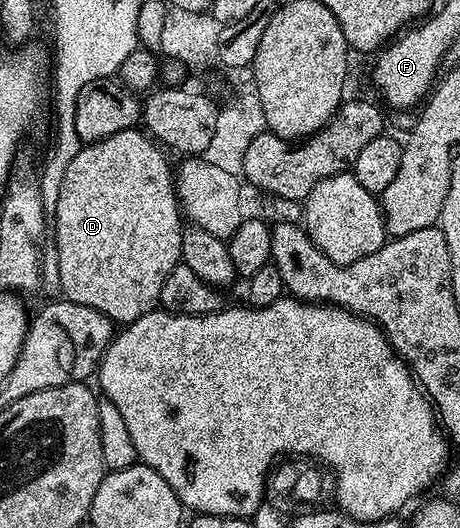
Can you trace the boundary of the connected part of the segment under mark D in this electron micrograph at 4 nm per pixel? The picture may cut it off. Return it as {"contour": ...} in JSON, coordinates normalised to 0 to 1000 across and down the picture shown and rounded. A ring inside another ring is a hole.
{"contour":[[[309,244],[257,248],[215,269],[178,277],[124,348],[128,369],[120,375],[115,436],[120,428],[135,563],[220,589],[250,614],[296,610],[339,585],[359,523],[391,502],[398,485],[402,420],[380,371],[376,314],[363,309],[352,288],[348,271]]]}

